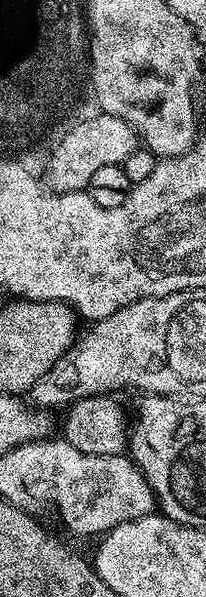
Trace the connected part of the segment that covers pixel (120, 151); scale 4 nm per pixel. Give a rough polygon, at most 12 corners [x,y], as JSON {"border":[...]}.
{"border":[[124,119],[64,135],[49,150],[45,180],[55,193],[85,190],[99,167],[121,165],[139,148]]}

